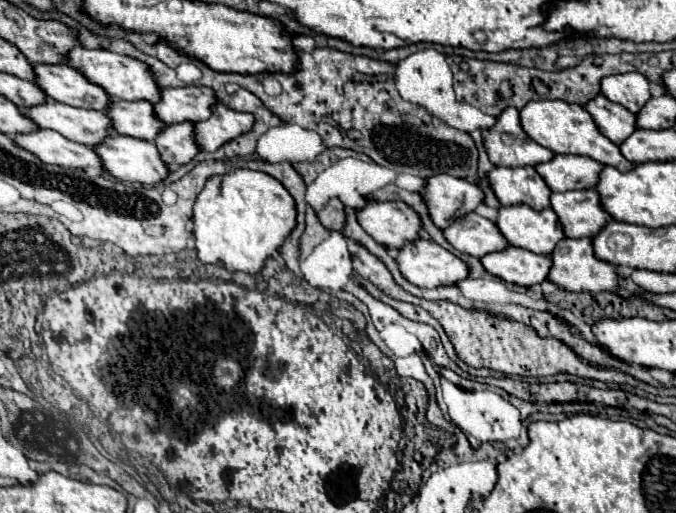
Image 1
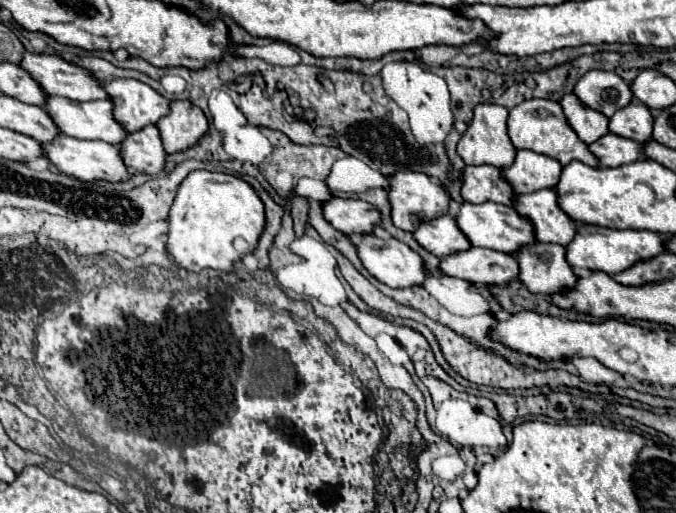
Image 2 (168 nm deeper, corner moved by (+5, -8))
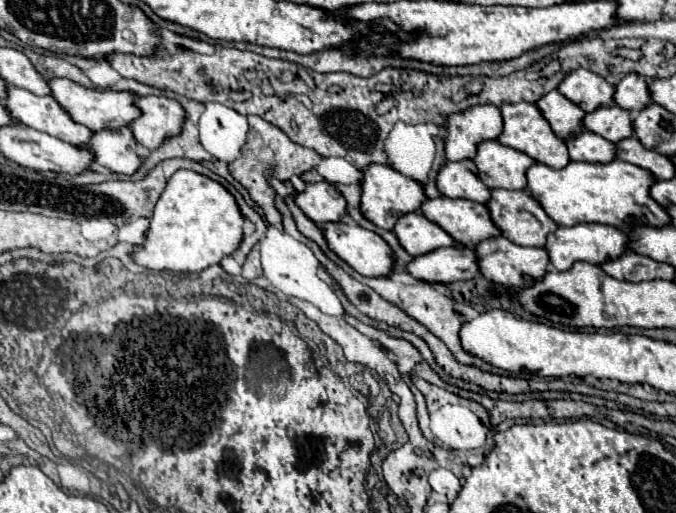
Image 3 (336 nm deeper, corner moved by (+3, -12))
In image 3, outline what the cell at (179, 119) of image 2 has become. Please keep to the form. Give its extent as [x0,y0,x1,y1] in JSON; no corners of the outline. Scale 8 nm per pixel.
[129,96,187,150]

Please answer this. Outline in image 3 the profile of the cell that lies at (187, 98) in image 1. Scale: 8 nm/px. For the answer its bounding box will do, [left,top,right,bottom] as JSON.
[49,78,141,132]

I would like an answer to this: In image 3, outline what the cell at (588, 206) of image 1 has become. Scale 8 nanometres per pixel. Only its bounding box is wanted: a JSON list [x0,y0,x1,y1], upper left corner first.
[487,190,559,248]

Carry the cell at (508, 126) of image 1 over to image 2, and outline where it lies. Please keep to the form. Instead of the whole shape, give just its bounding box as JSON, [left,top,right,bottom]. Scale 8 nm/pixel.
[457,104,515,168]

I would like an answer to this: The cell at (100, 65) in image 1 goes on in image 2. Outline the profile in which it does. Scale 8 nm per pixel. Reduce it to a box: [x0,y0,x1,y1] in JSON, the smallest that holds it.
[19,52,109,100]

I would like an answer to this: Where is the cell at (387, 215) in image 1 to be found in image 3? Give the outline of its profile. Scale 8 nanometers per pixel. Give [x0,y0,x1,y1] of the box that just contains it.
[295,182,347,224]

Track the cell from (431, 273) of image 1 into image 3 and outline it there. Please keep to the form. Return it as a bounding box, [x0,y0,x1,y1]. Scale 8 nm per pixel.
[323,222,395,278]

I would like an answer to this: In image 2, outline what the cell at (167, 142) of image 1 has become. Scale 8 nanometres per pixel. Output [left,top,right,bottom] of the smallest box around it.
[117,124,165,174]

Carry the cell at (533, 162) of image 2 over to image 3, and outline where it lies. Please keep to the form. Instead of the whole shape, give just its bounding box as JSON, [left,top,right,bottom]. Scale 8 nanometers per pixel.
[473,142,537,190]

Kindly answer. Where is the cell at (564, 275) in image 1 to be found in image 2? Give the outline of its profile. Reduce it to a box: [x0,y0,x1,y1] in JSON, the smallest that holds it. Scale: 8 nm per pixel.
[513,242,577,294]

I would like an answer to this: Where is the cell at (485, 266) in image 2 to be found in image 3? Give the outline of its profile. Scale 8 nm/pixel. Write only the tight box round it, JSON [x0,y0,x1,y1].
[409,248,479,282]

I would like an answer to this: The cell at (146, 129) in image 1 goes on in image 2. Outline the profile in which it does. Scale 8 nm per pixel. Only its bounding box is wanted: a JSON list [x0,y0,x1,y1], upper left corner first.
[41,96,127,144]

